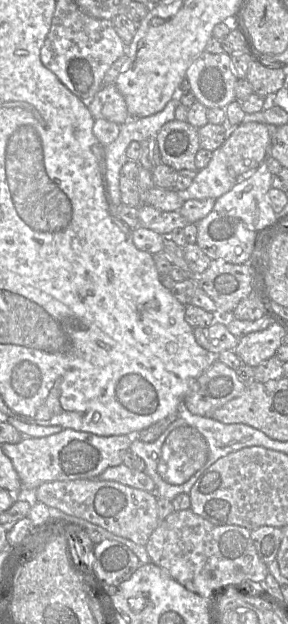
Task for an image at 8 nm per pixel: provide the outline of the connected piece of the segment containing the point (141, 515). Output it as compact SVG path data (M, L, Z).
M98 479L49 481L36 488L35 497L37 501L48 507L54 507L68 515L99 525L139 545L146 545L151 533L159 524L156 496L151 492L132 488L116 481Z

